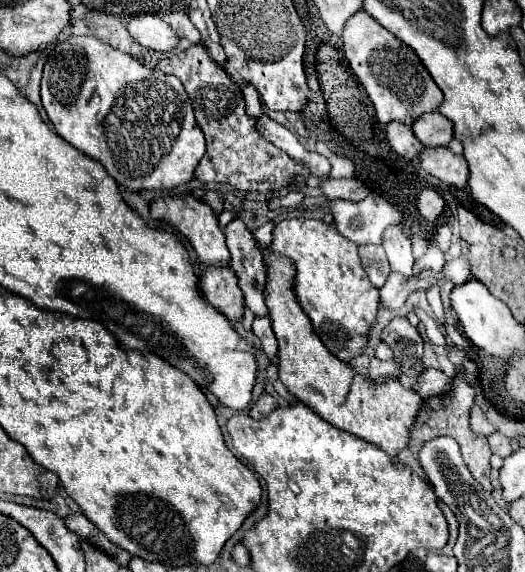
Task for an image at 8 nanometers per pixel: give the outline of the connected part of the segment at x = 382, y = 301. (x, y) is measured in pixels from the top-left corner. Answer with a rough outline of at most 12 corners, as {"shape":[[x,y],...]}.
{"shape":[[391,272],[379,290],[379,308],[401,308],[411,292],[429,288],[439,274],[405,278]]}

